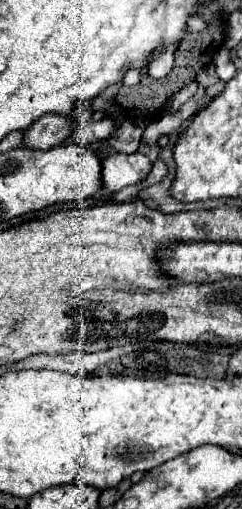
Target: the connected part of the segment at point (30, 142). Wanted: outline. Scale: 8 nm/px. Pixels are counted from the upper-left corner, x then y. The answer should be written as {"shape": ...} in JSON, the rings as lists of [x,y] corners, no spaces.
{"shape":[[[46,114],[46,116],[38,118],[30,128],[24,130],[22,148],[50,150],[54,146],[68,142],[68,138],[72,136],[74,130],[76,130],[76,124],[70,116]]]}

